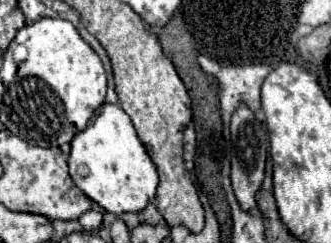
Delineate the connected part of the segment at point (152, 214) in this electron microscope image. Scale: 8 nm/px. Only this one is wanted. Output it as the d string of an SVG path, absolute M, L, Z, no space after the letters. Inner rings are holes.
M149 203L149 205L145 207L145 223L147 223L147 225L163 225L163 217L161 217L161 213L155 209L153 203Z

